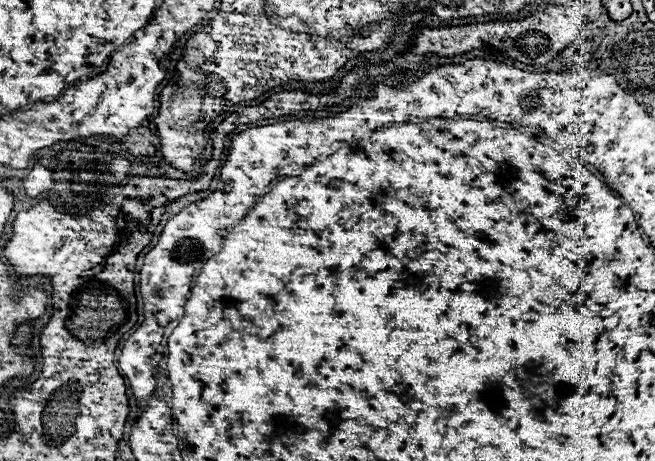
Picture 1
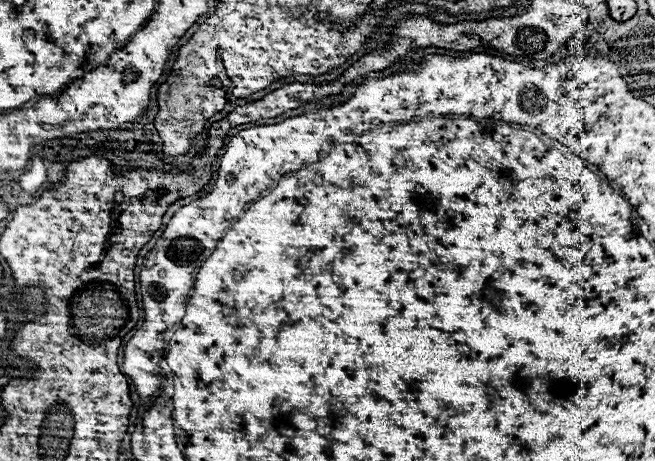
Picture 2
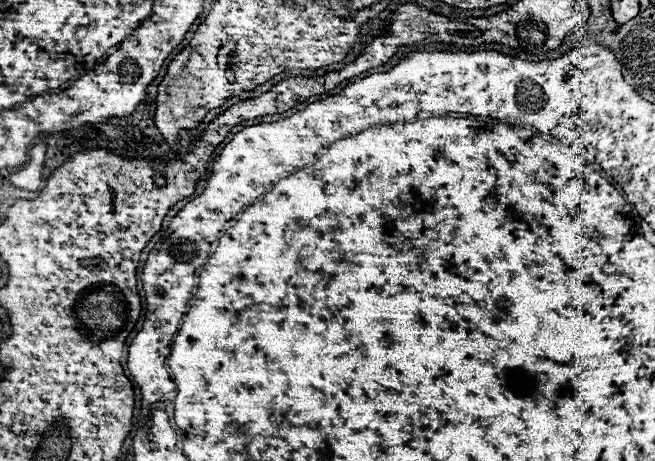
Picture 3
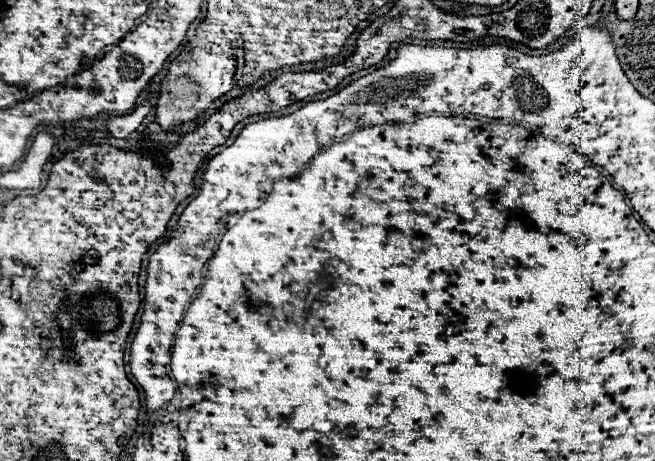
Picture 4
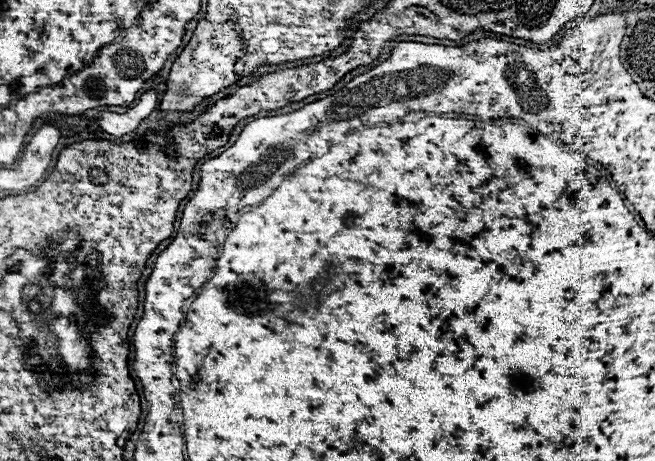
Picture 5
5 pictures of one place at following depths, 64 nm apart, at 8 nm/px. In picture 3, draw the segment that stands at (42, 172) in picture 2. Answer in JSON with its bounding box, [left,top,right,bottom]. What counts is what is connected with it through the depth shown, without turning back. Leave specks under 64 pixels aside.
[8,142,46,192]

